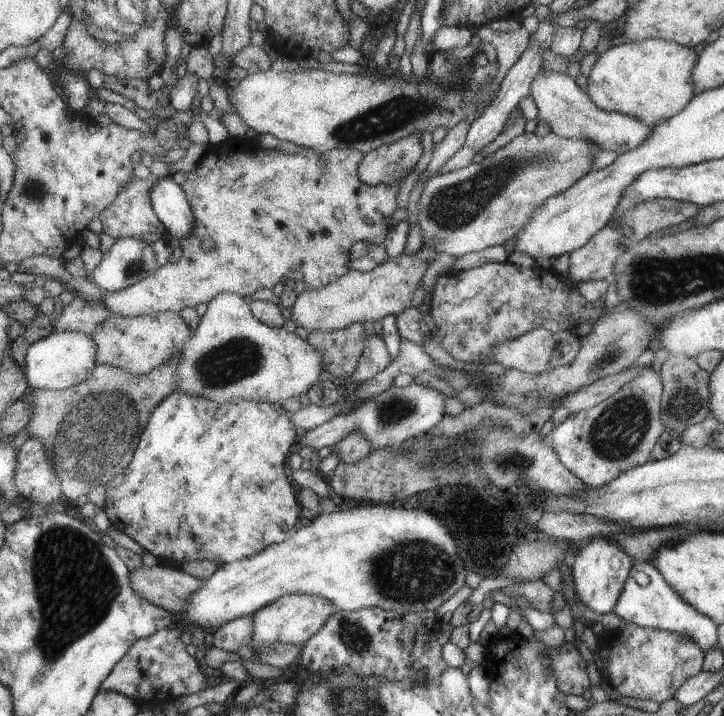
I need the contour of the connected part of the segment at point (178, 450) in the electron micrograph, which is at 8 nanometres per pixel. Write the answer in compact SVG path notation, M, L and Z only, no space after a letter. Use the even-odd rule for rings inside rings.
M173 392L167 396L153 410L147 418L145 430L141 434L138 446L135 446L130 464L123 473L110 478L104 485L104 503L102 510L105 512L110 525L119 532L126 534L134 540L143 550L150 551L159 561L179 562L179 565L188 560L208 560L215 565L229 564L242 558L251 558L253 554L261 552L265 546L279 544L295 532L295 522L299 516L299 504L293 496L291 484L285 476L285 454L295 440L291 414L285 410L277 410L274 404L261 400L241 400L237 402L223 402L221 404L203 398L203 396L189 396Z

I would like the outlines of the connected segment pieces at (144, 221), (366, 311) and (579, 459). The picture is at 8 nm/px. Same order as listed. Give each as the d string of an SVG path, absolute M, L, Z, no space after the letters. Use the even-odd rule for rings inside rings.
M150 173L147 178L131 180L123 190L119 190L114 201L99 213L102 232L115 239L147 233L163 234L165 227L155 214L150 201L151 186L155 180L157 177Z
M425 242L412 254L387 258L373 270L359 272L351 269L335 282L330 282L317 290L306 288L297 295L290 308L290 319L296 324L311 331L329 332L345 328L352 322L363 323L367 320L378 320L387 315L396 315L411 307L410 300L413 292L419 286L423 272L434 259L437 252L433 252L433 244Z
M649 367L623 384L603 402L587 410L570 414L547 437L559 462L575 474L583 485L601 488L625 470L649 462L651 449L662 436L662 379Z

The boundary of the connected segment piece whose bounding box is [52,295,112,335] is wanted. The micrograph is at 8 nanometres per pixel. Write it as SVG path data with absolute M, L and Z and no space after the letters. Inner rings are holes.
M75 295L74 299L62 308L61 314L53 320L52 332L70 330L90 335L97 324L101 324L111 315L99 298L94 302L87 302L87 299Z

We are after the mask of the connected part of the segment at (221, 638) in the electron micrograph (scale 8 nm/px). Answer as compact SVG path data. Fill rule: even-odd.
M245 614L225 622L211 632L213 640L212 646L223 650L223 652L233 652L241 646L248 645L251 634L253 634L253 614Z

